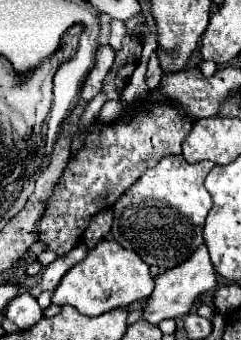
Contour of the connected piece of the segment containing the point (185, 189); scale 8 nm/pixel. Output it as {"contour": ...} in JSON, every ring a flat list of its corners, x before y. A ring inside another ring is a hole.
{"contour":[[168,155,158,161,152,169,148,169,112,207,114,211,114,223,112,223,112,235,114,239,124,247,136,251,148,265,158,265,162,269,172,269,178,263,186,261,192,251,204,243,202,231,206,215,212,207,212,197,204,187,204,179,208,171,214,167,210,161,200,163,188,163,182,155]]}

